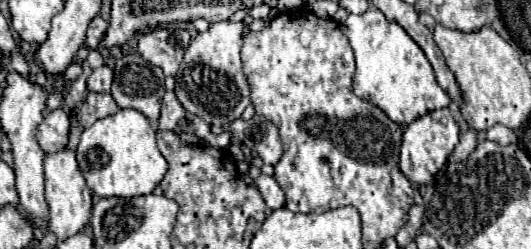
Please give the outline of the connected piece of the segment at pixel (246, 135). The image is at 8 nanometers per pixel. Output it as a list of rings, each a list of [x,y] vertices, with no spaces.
[[[256,114],[252,120],[236,118],[236,122],[232,122],[230,126],[230,134],[232,134],[234,144],[252,146],[260,154],[264,164],[274,166],[282,156],[280,134],[276,126],[264,116]]]

